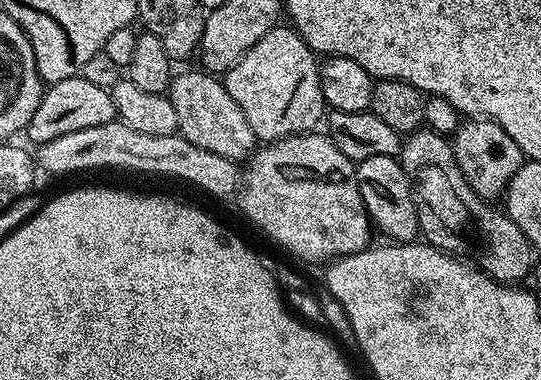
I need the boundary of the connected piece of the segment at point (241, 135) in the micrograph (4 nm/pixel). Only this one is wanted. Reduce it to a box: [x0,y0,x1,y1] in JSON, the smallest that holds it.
[167,69,257,162]

